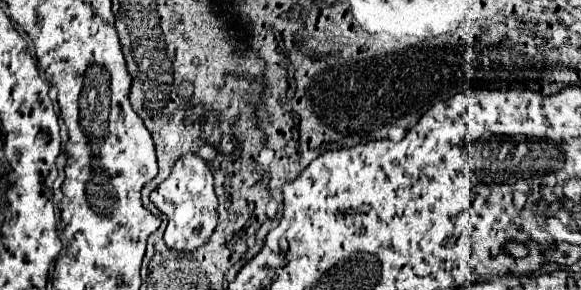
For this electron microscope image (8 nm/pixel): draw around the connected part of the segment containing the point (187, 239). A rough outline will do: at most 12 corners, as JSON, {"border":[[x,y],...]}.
{"border":[[181,157],[151,203],[167,215],[165,245],[195,251],[219,213],[213,175]]}

